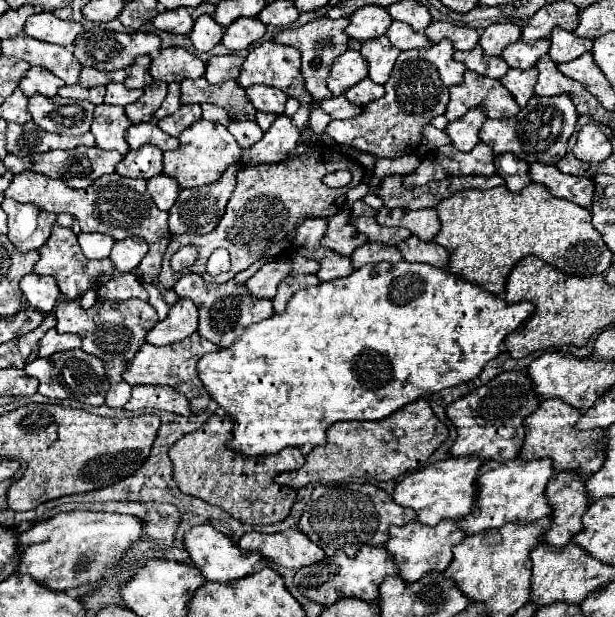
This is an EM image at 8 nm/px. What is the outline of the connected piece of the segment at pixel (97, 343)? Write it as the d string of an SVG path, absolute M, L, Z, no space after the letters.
M140 299L128 301L96 301L90 309L82 309L78 301L62 301L54 311L58 333L76 333L82 337L82 349L90 355L102 359L106 377L110 381L110 391L106 393L108 407L124 407L130 399L130 385L122 379L122 369L134 359L134 353L144 345L146 333L158 323L158 315L152 305Z

